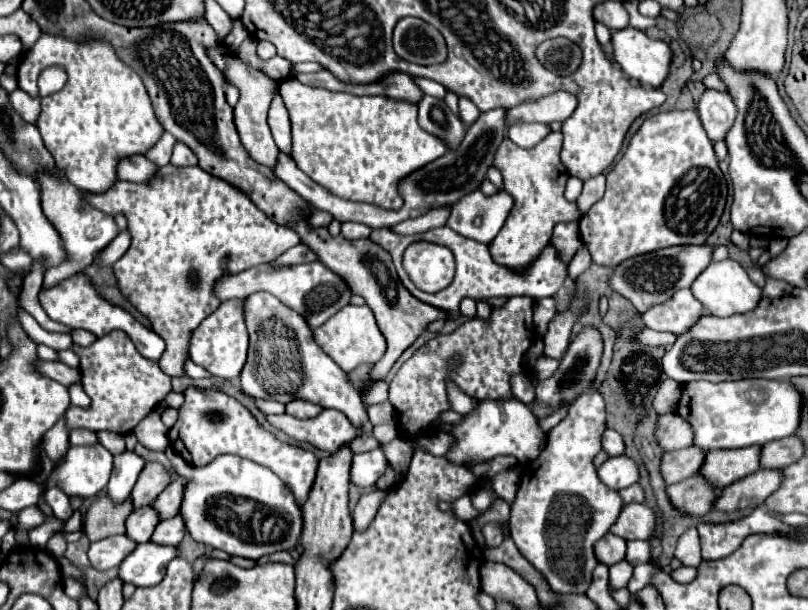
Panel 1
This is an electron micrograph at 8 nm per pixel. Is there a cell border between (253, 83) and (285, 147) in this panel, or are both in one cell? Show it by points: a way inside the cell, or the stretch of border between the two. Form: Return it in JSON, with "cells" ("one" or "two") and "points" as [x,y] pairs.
{"cells":"two","points":[[276,92],[272,101],[270,101],[268,125],[280,153]]}

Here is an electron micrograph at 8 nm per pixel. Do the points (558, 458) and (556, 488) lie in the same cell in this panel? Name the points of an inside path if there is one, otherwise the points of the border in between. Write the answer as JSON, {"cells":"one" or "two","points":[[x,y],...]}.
{"cells":"one","points":[[565,473]]}

